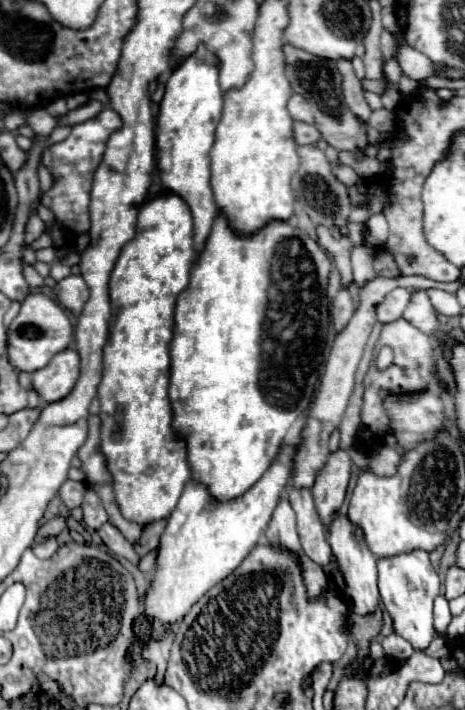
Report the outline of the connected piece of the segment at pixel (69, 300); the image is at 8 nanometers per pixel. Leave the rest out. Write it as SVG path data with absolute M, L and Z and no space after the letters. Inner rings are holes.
M71 274L71 276L63 278L61 282L57 282L53 292L55 292L57 300L67 310L71 310L75 316L81 314L85 302L89 300L89 288L87 288L85 280L81 276L75 276L75 274Z

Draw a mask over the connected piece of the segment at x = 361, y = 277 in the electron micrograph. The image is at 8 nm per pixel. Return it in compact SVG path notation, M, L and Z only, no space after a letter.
M355 248L351 252L351 262L353 262L353 280L361 286L365 284L365 280L369 280L369 276L377 276L375 266L373 266L373 258L375 254L369 250L361 250Z

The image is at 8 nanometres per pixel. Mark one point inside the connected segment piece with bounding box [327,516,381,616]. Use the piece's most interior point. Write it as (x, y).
(359, 567)

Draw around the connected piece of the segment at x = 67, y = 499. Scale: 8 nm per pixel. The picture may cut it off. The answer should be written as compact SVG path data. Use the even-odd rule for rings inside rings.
M67 480L67 482L61 486L59 496L61 496L61 500L65 502L65 506L67 506L69 510L73 510L73 508L77 508L77 506L83 502L85 490L87 490L87 486L85 486L83 482Z

